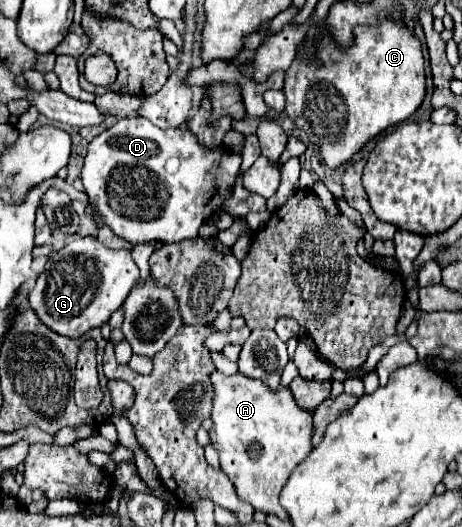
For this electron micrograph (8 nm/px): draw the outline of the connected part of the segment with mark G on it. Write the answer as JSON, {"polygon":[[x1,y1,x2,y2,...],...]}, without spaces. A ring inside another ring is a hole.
{"polygon":[[79,236,69,240,63,250,53,252,29,294,29,304,39,320,67,338,79,338,93,328,109,322,111,314,121,308,129,290,139,280,129,250,109,250,97,238]]}

